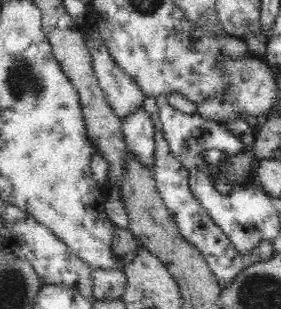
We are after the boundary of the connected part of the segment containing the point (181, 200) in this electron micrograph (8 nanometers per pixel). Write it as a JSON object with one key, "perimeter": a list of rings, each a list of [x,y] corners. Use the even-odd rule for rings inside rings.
{"perimeter":[[[145,97],[143,107],[150,115],[155,127],[154,141],[156,142],[156,150],[153,173],[160,197],[164,199],[168,209],[172,211],[174,221],[176,221],[176,225],[180,229],[180,235],[188,239],[188,243],[193,244],[204,255],[220,286],[231,285],[232,279],[236,278],[236,275],[239,275],[245,268],[241,259],[242,255],[232,246],[230,239],[222,232],[222,229],[213,221],[208,211],[192,194],[192,190],[189,187],[190,175],[188,174],[188,169],[184,167],[179,159],[173,158],[171,154],[168,141],[163,132],[158,103],[155,97]]]}

